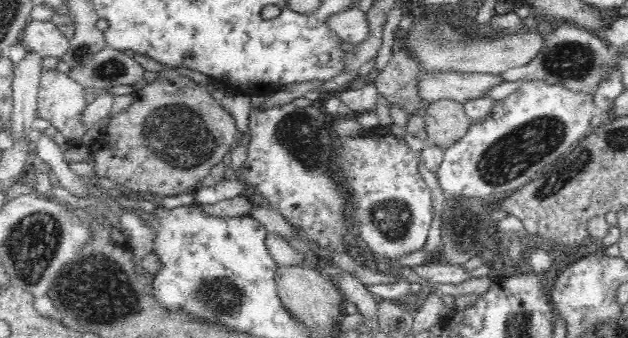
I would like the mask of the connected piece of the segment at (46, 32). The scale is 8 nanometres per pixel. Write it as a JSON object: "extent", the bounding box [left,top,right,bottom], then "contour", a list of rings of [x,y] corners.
{"extent":[20,20,70,58],"contour":[[[30,20],[21,34],[20,42],[34,52],[52,58],[62,58],[70,48],[69,38],[52,21]]]}

